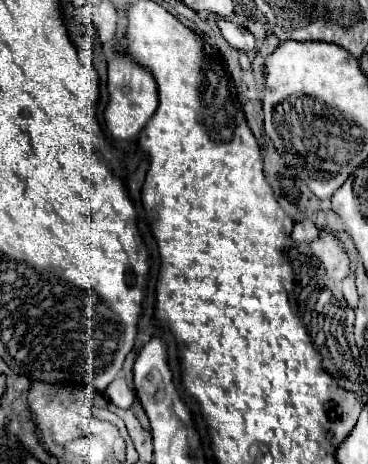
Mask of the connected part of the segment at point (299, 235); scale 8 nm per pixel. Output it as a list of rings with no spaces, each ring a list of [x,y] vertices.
[[[309,219],[299,221],[299,223],[295,225],[293,233],[291,233],[291,239],[293,239],[295,243],[307,243],[307,245],[313,243],[317,237],[319,237],[319,231],[317,231],[317,227],[313,225],[313,221],[309,221]]]

